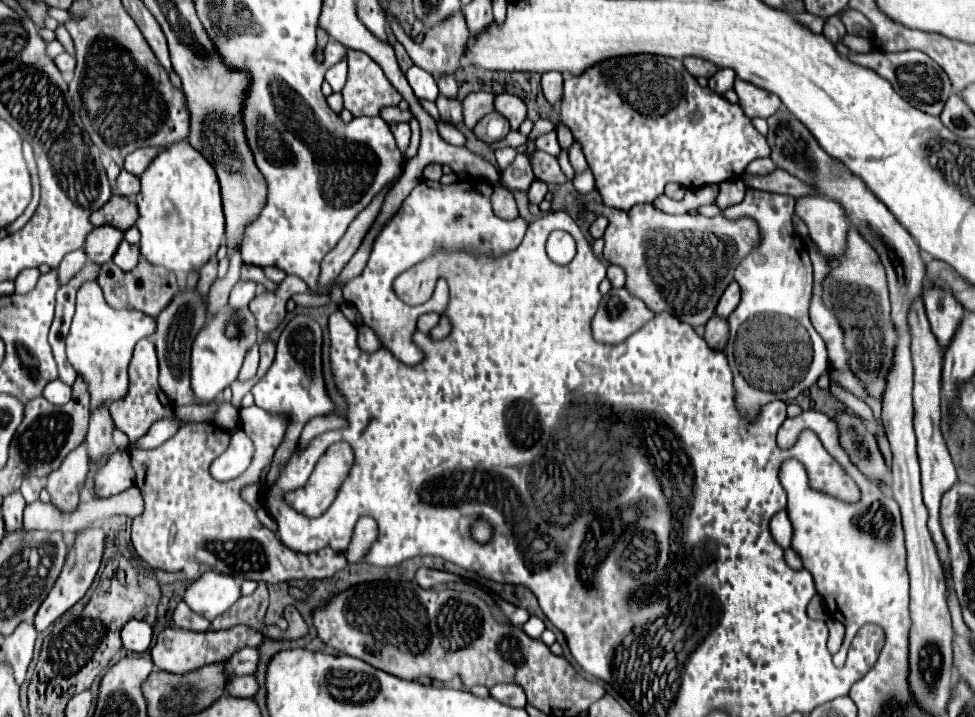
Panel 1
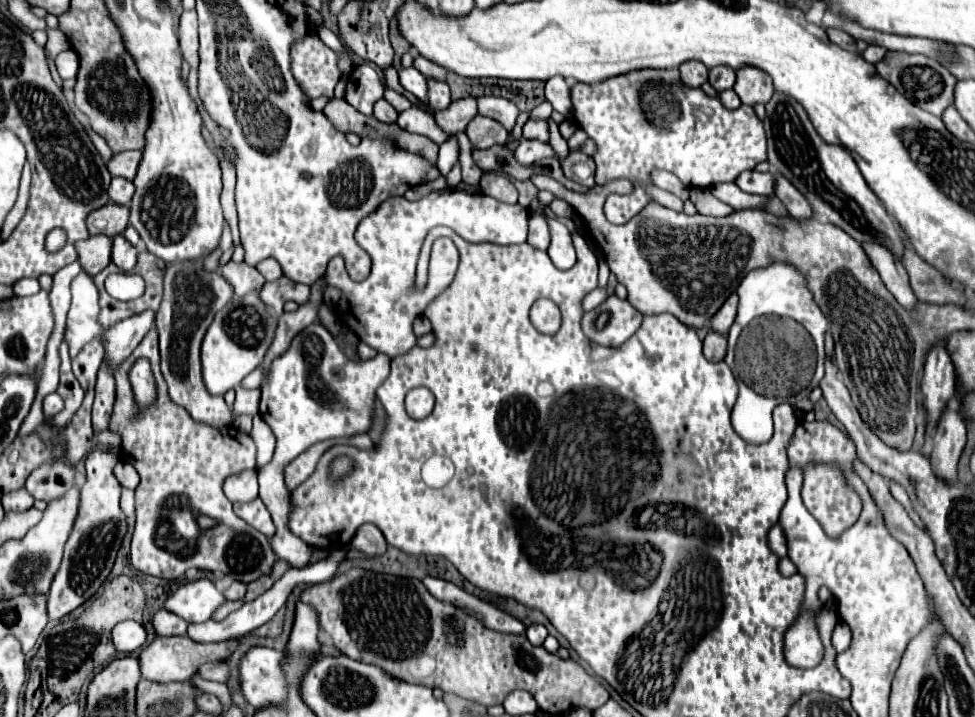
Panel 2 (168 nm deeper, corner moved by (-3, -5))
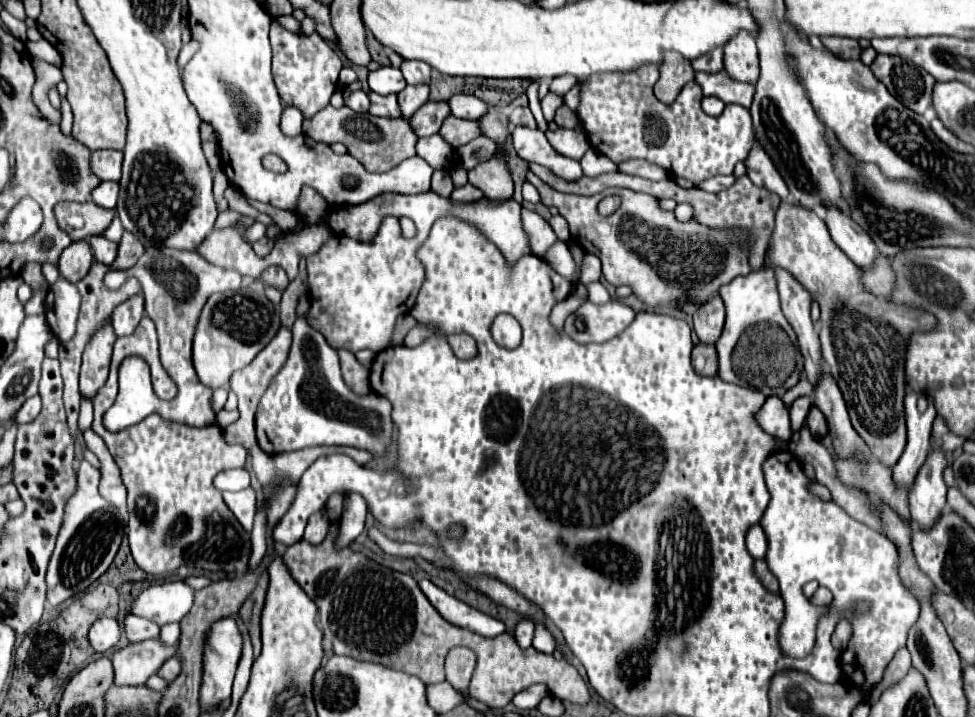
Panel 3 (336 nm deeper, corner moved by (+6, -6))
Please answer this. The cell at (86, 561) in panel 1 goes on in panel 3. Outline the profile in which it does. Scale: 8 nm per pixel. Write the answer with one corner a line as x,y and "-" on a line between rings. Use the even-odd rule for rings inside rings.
83,460
77,476
77,492
69,498
65,506
63,526
47,570
47,600
51,606
57,606
77,592
87,590
87,586
93,584
111,566
123,540
123,522
117,508
109,504
97,490
99,470

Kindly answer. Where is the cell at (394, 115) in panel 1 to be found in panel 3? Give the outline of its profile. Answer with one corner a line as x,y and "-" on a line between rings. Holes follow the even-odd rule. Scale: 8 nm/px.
355,90
345,100
345,106
355,110
355,112
367,112
369,110
369,98
367,98
367,94
363,90

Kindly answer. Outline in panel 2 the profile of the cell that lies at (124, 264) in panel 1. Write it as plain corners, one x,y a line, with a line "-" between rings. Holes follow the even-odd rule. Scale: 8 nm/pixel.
116,235
112,239
112,263
122,271
132,271
138,263
138,249
130,245
124,235

